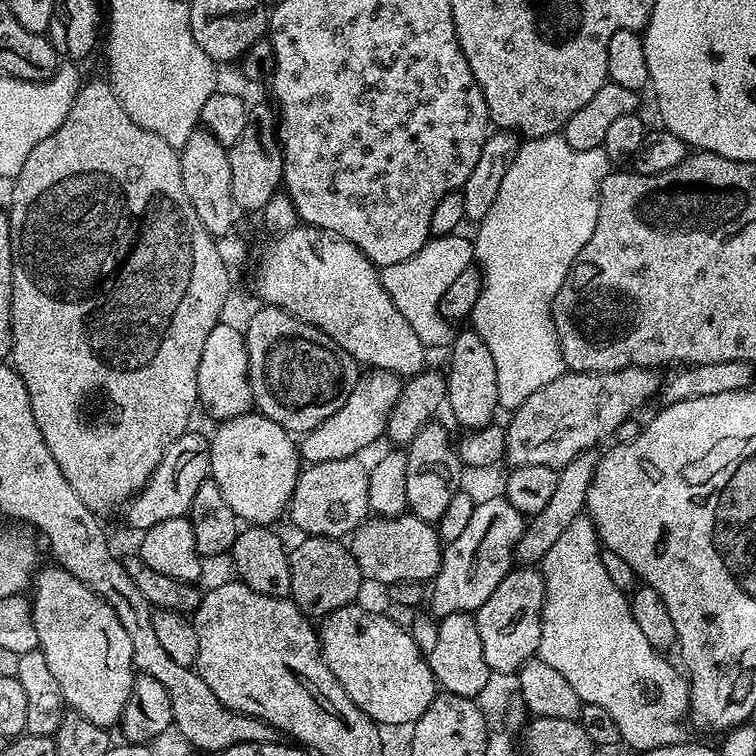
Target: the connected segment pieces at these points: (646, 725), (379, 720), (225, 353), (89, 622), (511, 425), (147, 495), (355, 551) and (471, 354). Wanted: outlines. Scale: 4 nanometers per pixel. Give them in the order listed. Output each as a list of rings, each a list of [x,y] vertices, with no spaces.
[[[587,514],[578,515],[570,526],[566,526],[566,530],[559,535],[558,540],[554,542],[554,546],[550,547],[550,552],[546,554],[542,561],[542,575],[544,577],[544,609],[542,610],[542,638],[540,639],[539,659],[545,660],[549,666],[554,666],[554,670],[558,670],[558,674],[562,674],[562,678],[566,678],[566,682],[570,682],[570,686],[574,686],[574,694],[578,694],[578,698],[585,704],[597,704],[603,706],[612,717],[614,723],[618,725],[621,741],[632,748],[637,748],[637,753],[643,754],[646,750],[657,748],[660,744],[679,744],[682,736],[680,736],[680,723],[686,720],[689,715],[688,710],[688,686],[685,673],[679,667],[676,668],[667,660],[667,655],[661,654],[658,649],[646,642],[646,637],[642,634],[642,629],[638,627],[638,622],[634,622],[632,617],[632,605],[629,597],[622,590],[618,590],[618,586],[614,586],[614,582],[610,582],[610,577],[606,575],[606,566],[602,566],[600,561],[601,545],[598,543],[596,535],[596,527],[594,522]]]
[[[353,602],[323,617],[319,625],[320,653],[338,678],[338,686],[350,694],[358,706],[377,725],[412,722],[426,712],[426,706],[438,694],[438,685],[425,653],[418,650],[411,631],[395,624],[380,612],[359,608]]]
[[[221,320],[210,330],[198,364],[199,403],[215,421],[229,420],[251,411],[254,401],[249,384],[249,356],[243,331],[226,320]]]
[[[51,566],[52,568],[41,567],[34,576],[34,588],[36,593],[30,596],[32,605],[32,617],[34,618],[34,630],[38,630],[39,650],[42,654],[46,654],[46,663],[50,665],[50,671],[54,673],[54,678],[58,682],[58,686],[64,695],[64,703],[75,715],[86,718],[90,722],[94,722],[99,728],[111,729],[113,726],[119,725],[120,715],[126,710],[126,702],[130,698],[130,690],[132,689],[132,677],[134,675],[134,665],[132,662],[132,651],[130,650],[130,638],[126,635],[126,630],[122,630],[122,622],[118,622],[118,614],[114,614],[112,607],[99,596],[94,590],[90,590],[82,582],[78,582],[78,578],[74,578],[74,574],[70,574],[65,568],[59,566]]]
[[[619,368],[613,372],[574,372],[571,370],[565,371],[564,375],[554,378],[554,382],[550,382],[546,386],[542,386],[542,390],[534,390],[534,394],[530,394],[530,398],[526,398],[526,402],[522,402],[522,406],[518,406],[511,413],[512,421],[507,421],[506,424],[506,450],[504,451],[504,460],[511,465],[512,468],[517,468],[525,464],[526,466],[550,466],[557,470],[564,468],[572,459],[582,454],[588,449],[595,449],[599,440],[604,440],[613,435],[616,427],[629,419],[633,415],[635,408],[640,408],[652,395],[659,393],[662,388],[662,376],[659,371],[650,368]]]
[[[189,430],[179,436],[166,450],[162,462],[148,479],[148,484],[142,491],[137,492],[126,505],[128,524],[137,530],[150,526],[158,526],[158,522],[166,522],[166,518],[187,517],[192,511],[194,493],[204,480],[209,479],[212,467],[210,466],[209,441],[195,436],[195,431]]]
[[[411,514],[365,519],[364,523],[351,533],[350,547],[354,562],[358,562],[358,570],[364,575],[365,581],[373,580],[381,586],[394,582],[432,582],[440,569],[442,541],[437,525]]]
[[[465,327],[465,332],[457,331],[452,337],[450,353],[452,361],[446,367],[447,399],[446,408],[452,411],[452,416],[461,424],[461,429],[484,428],[493,423],[495,412],[500,408],[498,398],[498,370],[494,370],[494,357],[486,342],[476,332],[475,328]]]

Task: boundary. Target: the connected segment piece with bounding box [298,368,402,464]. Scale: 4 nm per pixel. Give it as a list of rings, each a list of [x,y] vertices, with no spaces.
[[[373,368],[357,375],[354,390],[350,390],[350,398],[326,422],[314,426],[314,430],[303,433],[299,437],[298,447],[301,461],[308,464],[318,462],[334,462],[338,458],[356,458],[363,448],[368,448],[376,439],[385,435],[387,419],[394,408],[400,394],[402,380],[394,372],[383,372],[381,368]]]

